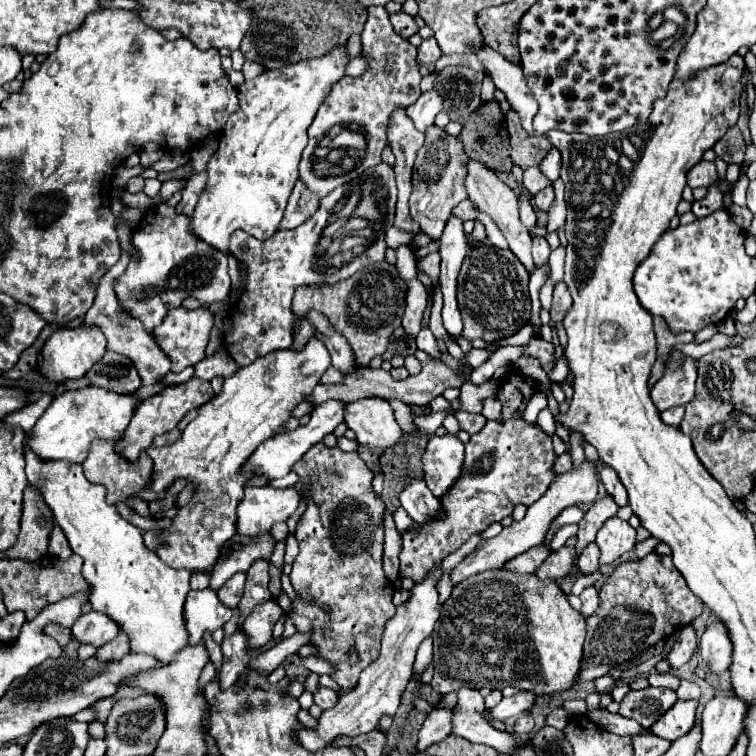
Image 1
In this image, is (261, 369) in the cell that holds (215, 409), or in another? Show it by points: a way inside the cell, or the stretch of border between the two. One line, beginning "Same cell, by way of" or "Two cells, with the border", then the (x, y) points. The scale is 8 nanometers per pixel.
Same cell, by way of (216, 410), (228, 406)

